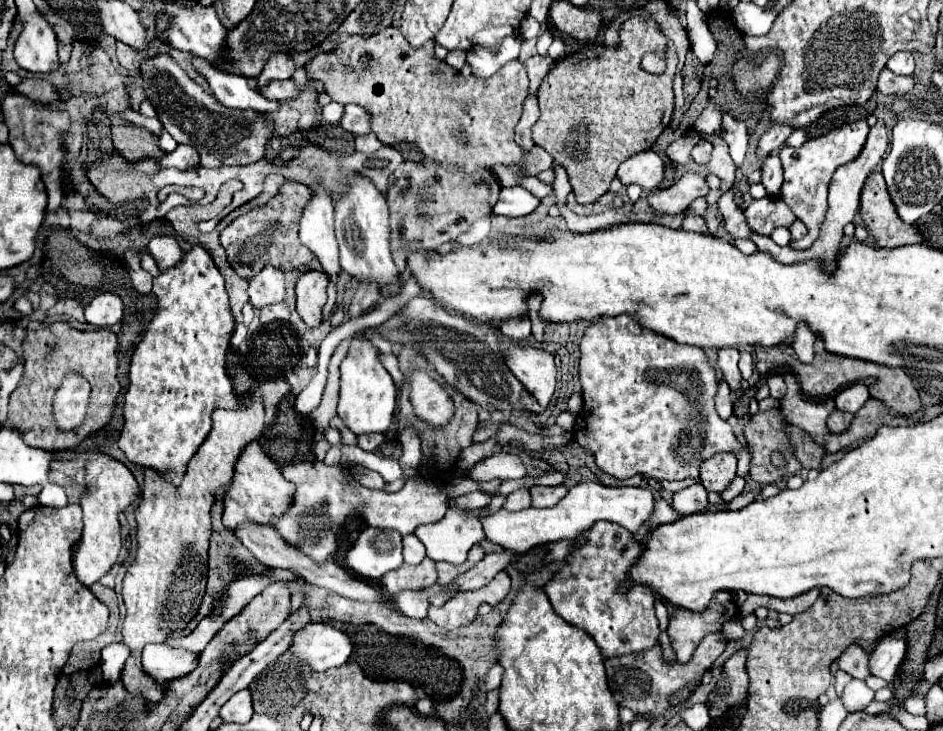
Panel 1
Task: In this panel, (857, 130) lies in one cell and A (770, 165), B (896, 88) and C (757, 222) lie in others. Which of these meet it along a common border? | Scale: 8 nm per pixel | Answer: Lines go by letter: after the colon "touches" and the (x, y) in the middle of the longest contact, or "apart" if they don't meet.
A: touches (782, 172)
B: apart
C: touches (787, 206)

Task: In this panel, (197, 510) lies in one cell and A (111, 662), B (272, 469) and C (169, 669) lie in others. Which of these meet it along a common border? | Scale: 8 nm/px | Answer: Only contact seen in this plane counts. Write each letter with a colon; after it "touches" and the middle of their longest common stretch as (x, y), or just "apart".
A: touches (125, 659)
B: touches (238, 458)
C: touches (142, 662)

